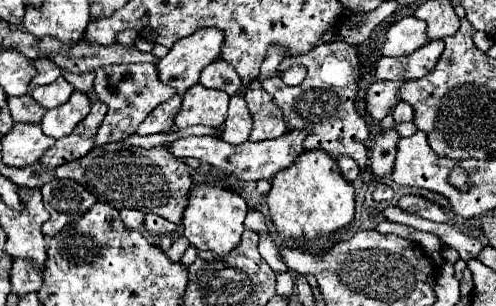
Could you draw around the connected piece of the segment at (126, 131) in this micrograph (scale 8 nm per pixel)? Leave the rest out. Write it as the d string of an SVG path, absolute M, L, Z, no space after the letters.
M136 63L136 65L108 65L96 71L94 79L96 97L108 105L108 113L96 133L96 145L112 143L122 137L136 133L136 127L148 117L148 113L158 107L162 101L178 95L174 87L168 87L158 77L158 67L154 63Z

